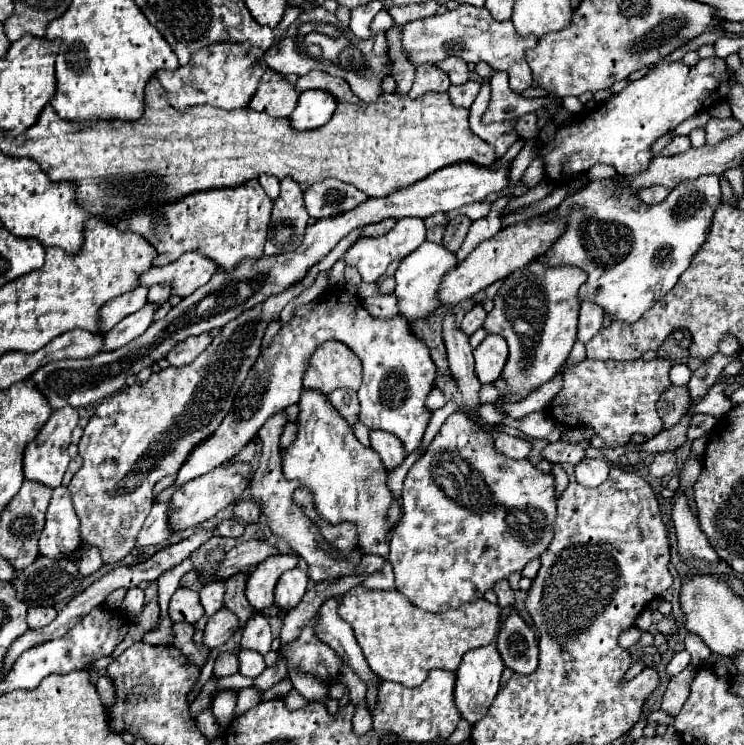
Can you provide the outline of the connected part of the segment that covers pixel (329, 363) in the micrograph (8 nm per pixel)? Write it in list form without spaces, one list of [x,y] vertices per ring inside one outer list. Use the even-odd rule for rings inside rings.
[[[326,341],[312,353],[304,373],[304,387],[332,393],[338,387],[358,389],[362,383],[362,363],[358,357],[338,341]]]

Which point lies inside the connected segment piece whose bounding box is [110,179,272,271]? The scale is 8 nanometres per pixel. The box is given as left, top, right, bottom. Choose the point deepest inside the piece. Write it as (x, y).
(227, 225)

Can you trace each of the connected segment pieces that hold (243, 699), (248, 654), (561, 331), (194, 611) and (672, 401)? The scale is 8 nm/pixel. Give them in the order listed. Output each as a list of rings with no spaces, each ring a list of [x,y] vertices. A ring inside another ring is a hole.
[[[248,687],[248,689],[240,689],[240,691],[238,691],[236,709],[234,709],[234,717],[244,715],[244,713],[246,713],[248,709],[252,709],[260,699],[262,699],[262,695],[260,695],[256,689],[252,689],[252,687]]]
[[[240,649],[238,651],[238,661],[240,661],[240,673],[248,675],[248,677],[258,677],[266,669],[262,655],[256,653],[256,651]]]
[[[536,259],[526,265],[526,269],[520,269],[520,273],[512,273],[504,279],[502,289],[494,297],[494,309],[484,323],[490,333],[502,335],[510,347],[508,361],[500,375],[510,391],[508,395],[500,395],[498,401],[518,403],[560,371],[576,341],[580,311],[578,289],[584,281],[586,273],[578,267],[564,265],[558,269],[546,269],[546,265]]]
[[[180,587],[170,599],[170,619],[194,625],[204,615],[198,591]]]
[[[670,385],[658,399],[656,407],[658,407],[658,415],[663,421],[663,430],[670,429],[672,425],[676,425],[682,419],[682,409],[686,409],[690,401],[690,393],[688,387],[676,387]]]

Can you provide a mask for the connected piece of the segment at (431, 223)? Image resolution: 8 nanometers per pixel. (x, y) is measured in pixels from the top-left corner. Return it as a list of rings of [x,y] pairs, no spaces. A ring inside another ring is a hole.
[[[434,213],[434,215],[426,217],[424,225],[426,225],[426,241],[442,243],[442,237],[444,237],[446,227],[448,227],[446,213]]]

